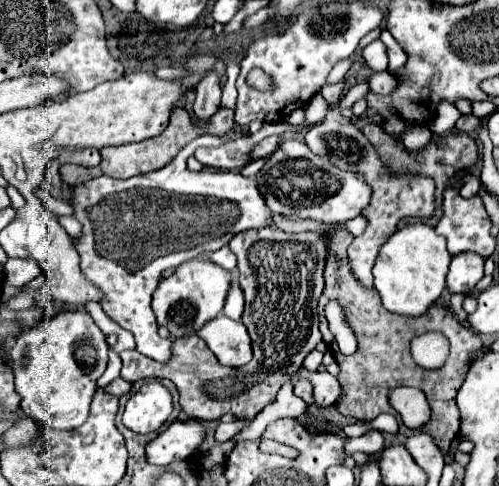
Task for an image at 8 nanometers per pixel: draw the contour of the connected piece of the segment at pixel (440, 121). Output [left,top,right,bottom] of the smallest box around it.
[429,101,461,136]

